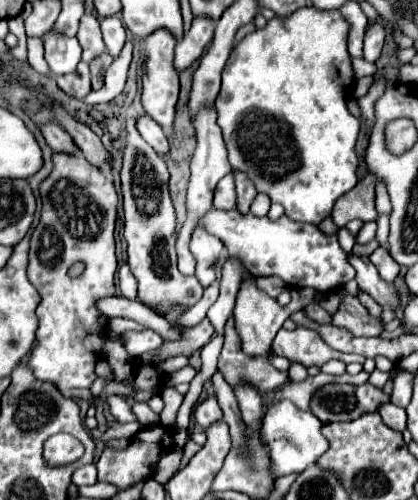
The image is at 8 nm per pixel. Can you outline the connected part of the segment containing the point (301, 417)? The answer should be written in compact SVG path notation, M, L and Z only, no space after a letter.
M283 400L275 404L273 408L267 408L267 414L263 418L261 436L265 438L269 446L269 456L273 460L273 474L285 476L293 472L303 472L307 466L315 464L321 454L329 448L325 436L321 434L321 422L311 414L299 410L295 404L289 404L289 400Z

